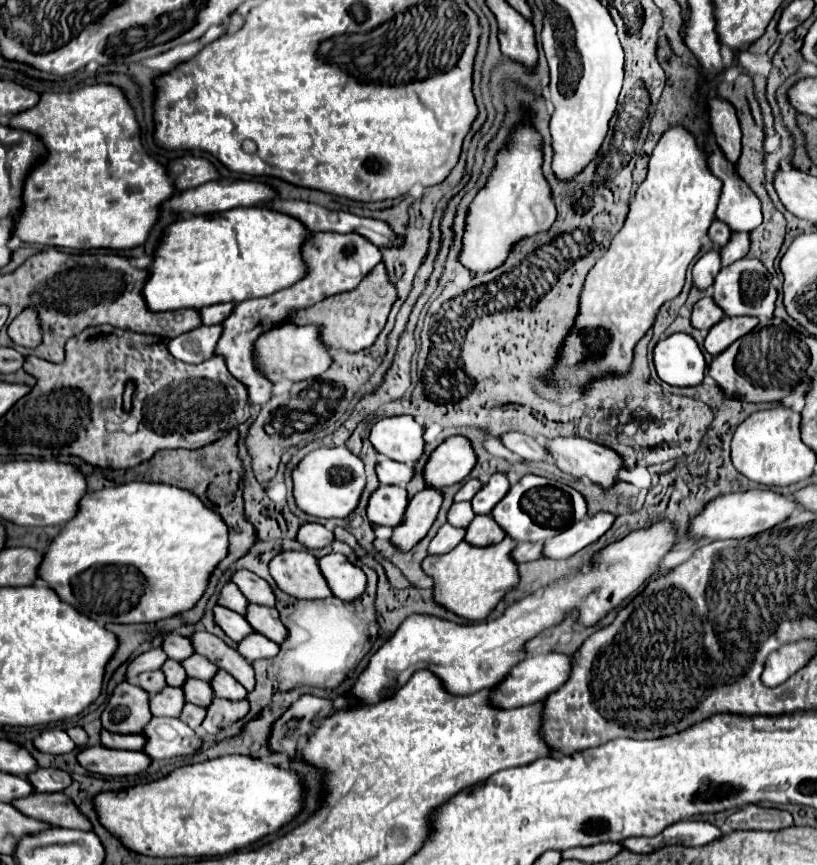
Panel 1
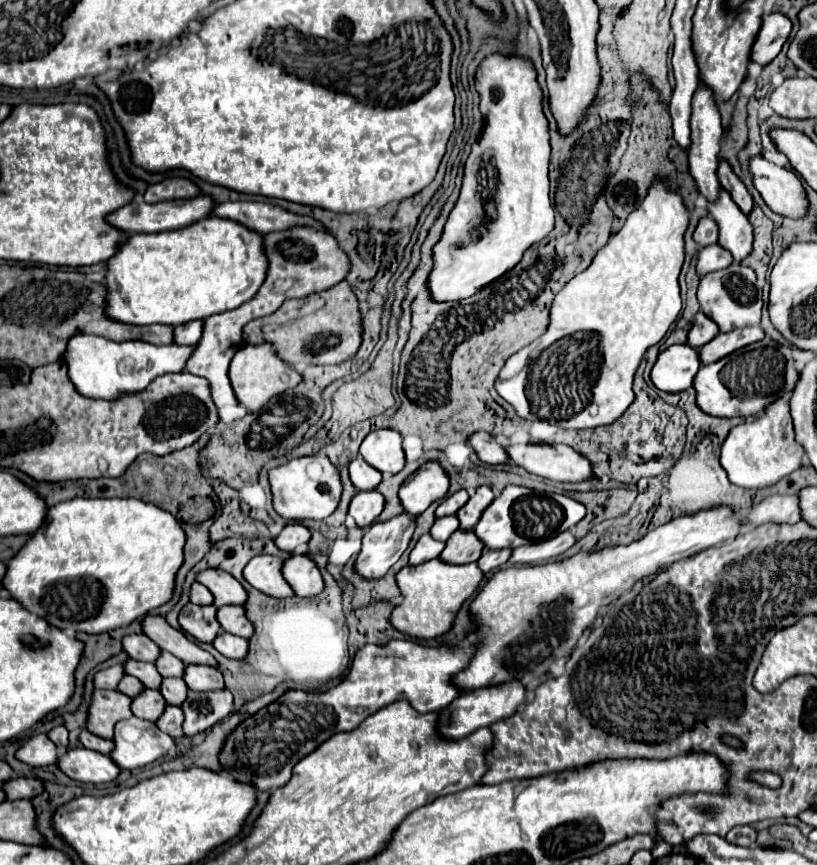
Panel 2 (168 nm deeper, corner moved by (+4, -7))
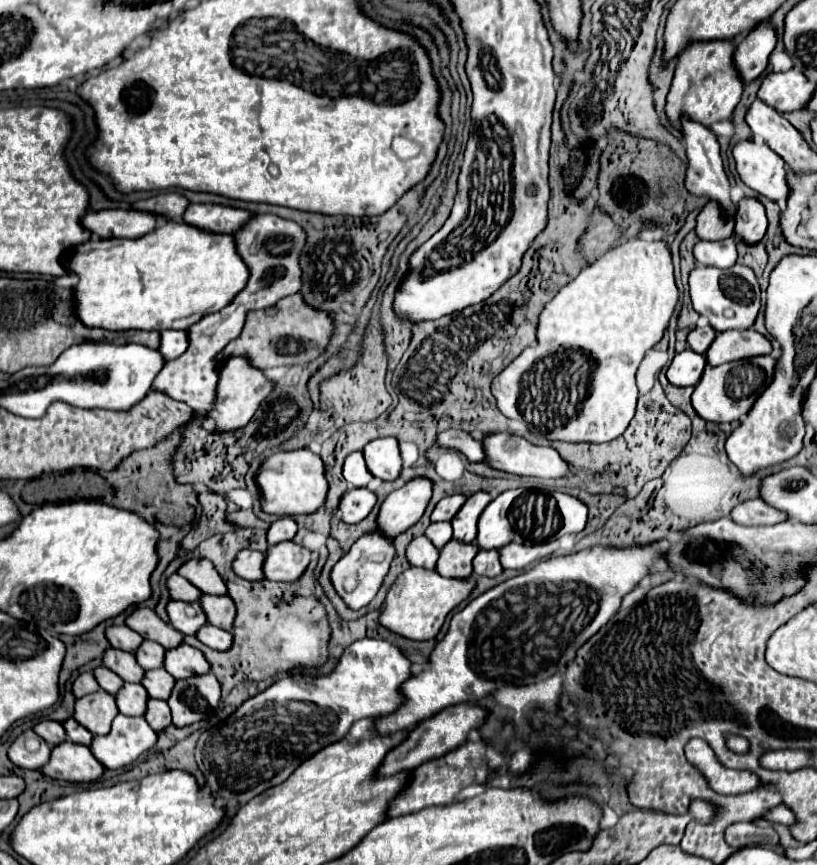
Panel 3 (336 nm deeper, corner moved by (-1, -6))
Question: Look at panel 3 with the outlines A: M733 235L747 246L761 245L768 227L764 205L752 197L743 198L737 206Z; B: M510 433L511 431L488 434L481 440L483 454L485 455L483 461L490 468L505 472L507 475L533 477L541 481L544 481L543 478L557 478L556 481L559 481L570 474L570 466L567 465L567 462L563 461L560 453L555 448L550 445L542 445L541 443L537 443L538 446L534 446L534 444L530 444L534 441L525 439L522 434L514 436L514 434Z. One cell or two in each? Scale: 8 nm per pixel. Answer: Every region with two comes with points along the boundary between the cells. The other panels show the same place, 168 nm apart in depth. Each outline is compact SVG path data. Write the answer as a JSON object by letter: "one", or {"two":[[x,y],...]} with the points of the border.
{"A":"one","B":"one"}

